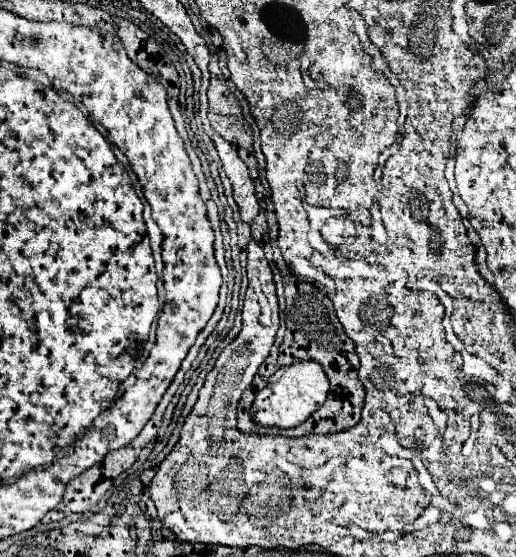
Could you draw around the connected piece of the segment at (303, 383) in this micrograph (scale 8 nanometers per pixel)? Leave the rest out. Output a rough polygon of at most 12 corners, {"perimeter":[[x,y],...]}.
{"perimeter":[[314,361],[280,367],[250,415],[262,427],[304,423],[328,397]]}

